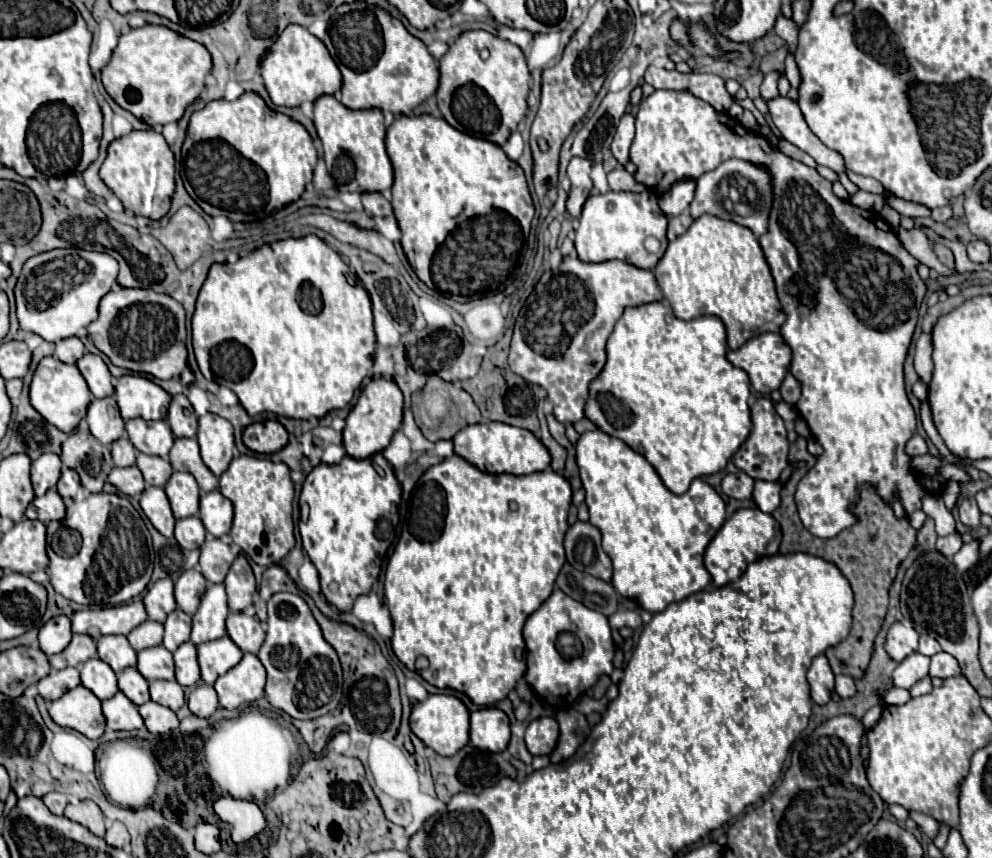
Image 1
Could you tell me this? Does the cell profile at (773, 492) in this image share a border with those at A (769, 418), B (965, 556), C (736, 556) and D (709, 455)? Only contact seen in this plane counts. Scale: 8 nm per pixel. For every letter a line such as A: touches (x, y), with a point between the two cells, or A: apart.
A: touches (767, 480)
B: apart
C: touches (763, 511)
D: apart

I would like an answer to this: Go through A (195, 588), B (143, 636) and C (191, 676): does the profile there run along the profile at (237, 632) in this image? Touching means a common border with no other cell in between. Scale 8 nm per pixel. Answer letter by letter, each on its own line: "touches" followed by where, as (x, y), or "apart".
A: apart
B: apart
C: apart

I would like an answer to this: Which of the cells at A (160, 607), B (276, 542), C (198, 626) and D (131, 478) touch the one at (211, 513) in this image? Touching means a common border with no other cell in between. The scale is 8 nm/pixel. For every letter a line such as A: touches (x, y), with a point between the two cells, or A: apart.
A: apart
B: touches (232, 507)
C: apart
D: apart

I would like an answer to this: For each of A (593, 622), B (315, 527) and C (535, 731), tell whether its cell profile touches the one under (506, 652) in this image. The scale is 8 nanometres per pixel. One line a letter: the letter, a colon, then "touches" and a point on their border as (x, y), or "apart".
A: touches (522, 631)
B: touches (392, 546)
C: apart

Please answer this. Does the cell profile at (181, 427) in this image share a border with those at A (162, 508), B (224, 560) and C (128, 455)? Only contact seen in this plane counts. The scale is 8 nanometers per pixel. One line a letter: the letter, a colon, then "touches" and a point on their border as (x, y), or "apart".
A: apart
B: apart
C: apart

